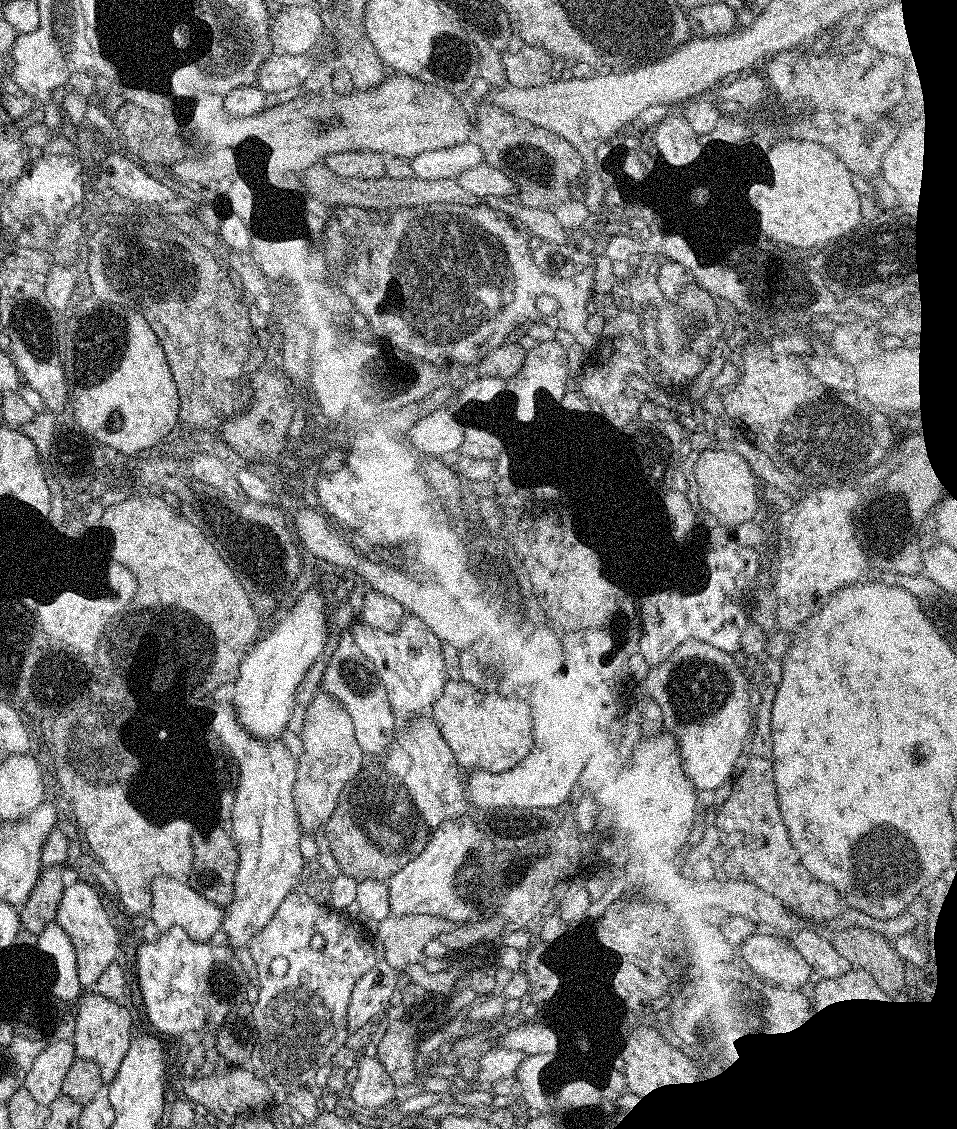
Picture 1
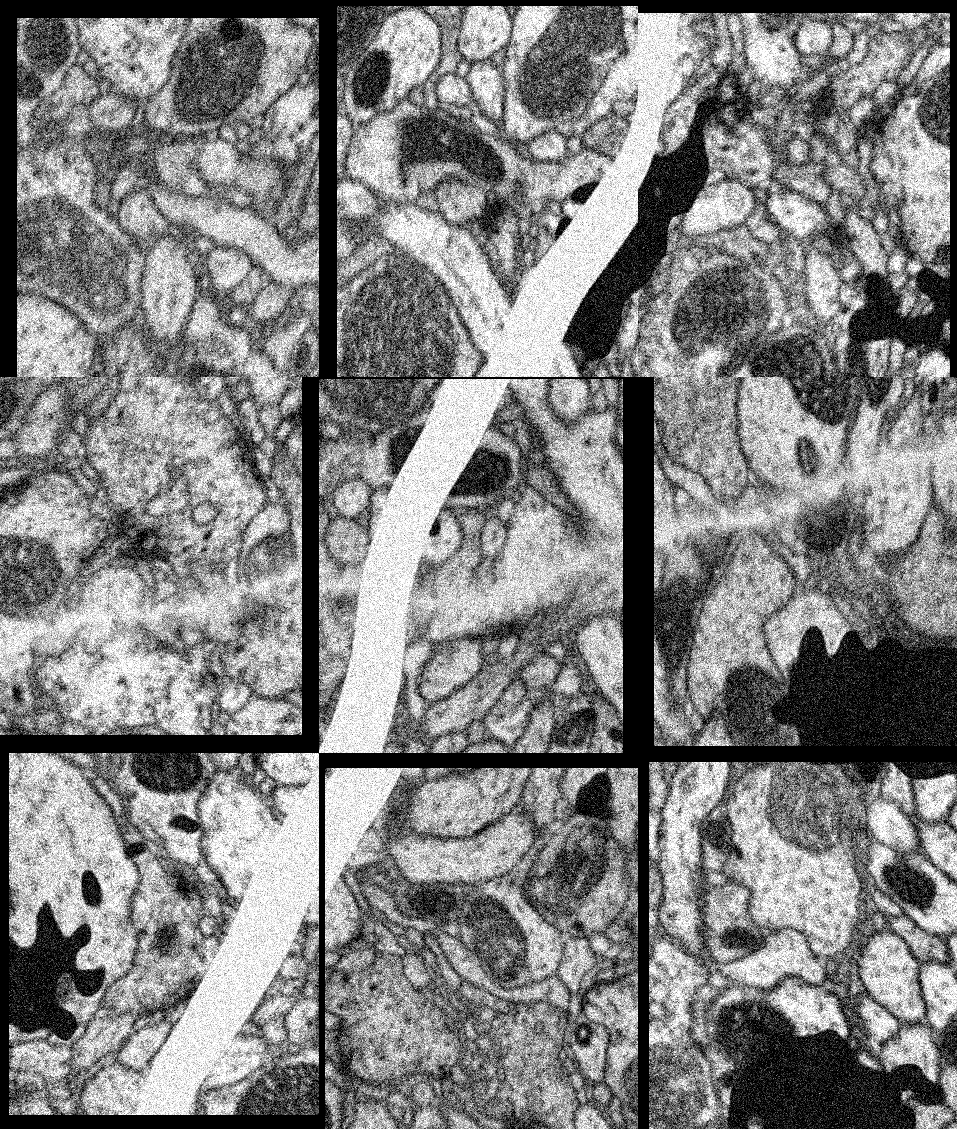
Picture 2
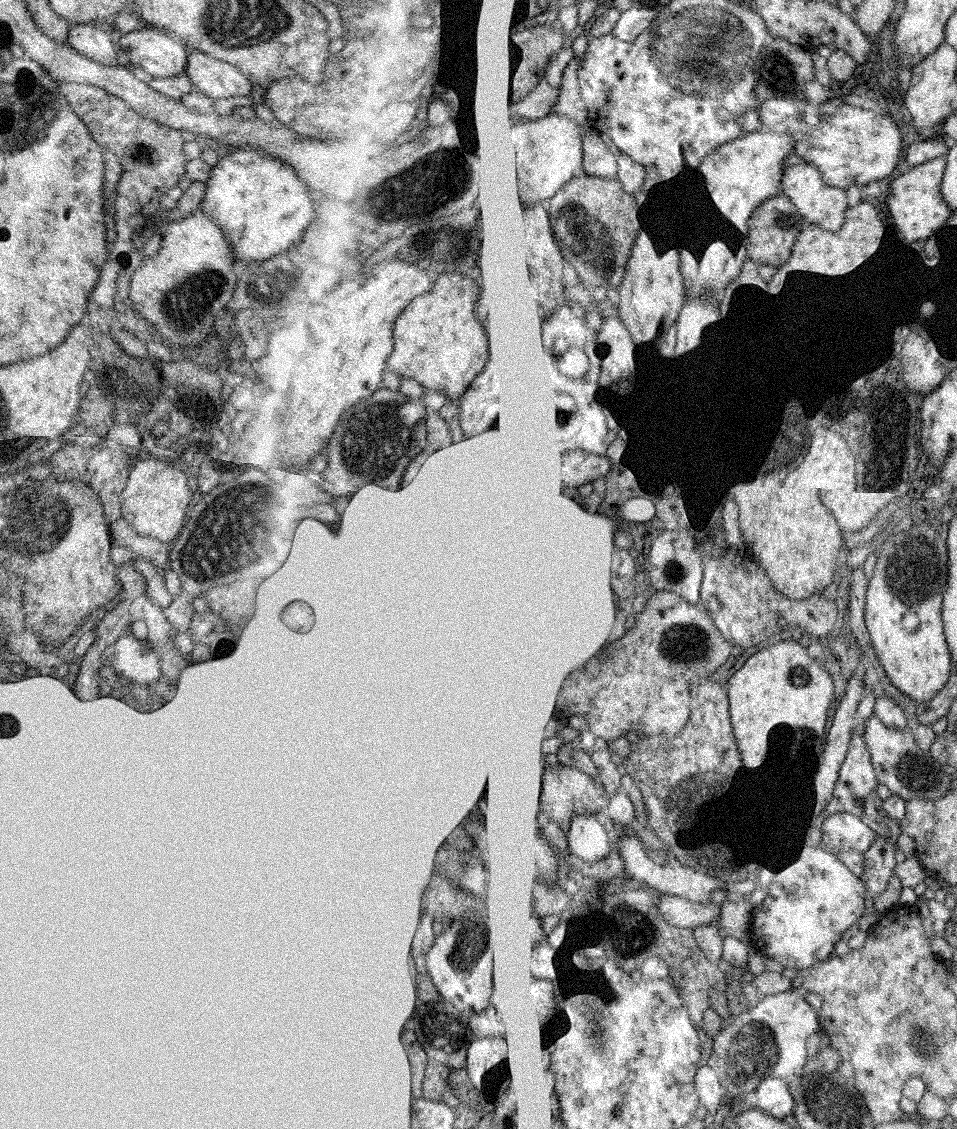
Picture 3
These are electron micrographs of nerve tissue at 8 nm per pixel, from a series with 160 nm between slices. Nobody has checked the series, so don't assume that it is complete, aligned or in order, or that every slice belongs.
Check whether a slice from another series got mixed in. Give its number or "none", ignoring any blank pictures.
none

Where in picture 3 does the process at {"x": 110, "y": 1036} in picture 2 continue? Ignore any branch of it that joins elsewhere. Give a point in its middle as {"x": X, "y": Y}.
{"x": 36, "y": 0}

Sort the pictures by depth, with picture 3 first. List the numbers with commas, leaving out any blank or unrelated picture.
3, 1, 2

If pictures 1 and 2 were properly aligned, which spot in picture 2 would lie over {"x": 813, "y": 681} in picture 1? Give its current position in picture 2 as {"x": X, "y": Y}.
{"x": 65, "y": 793}

